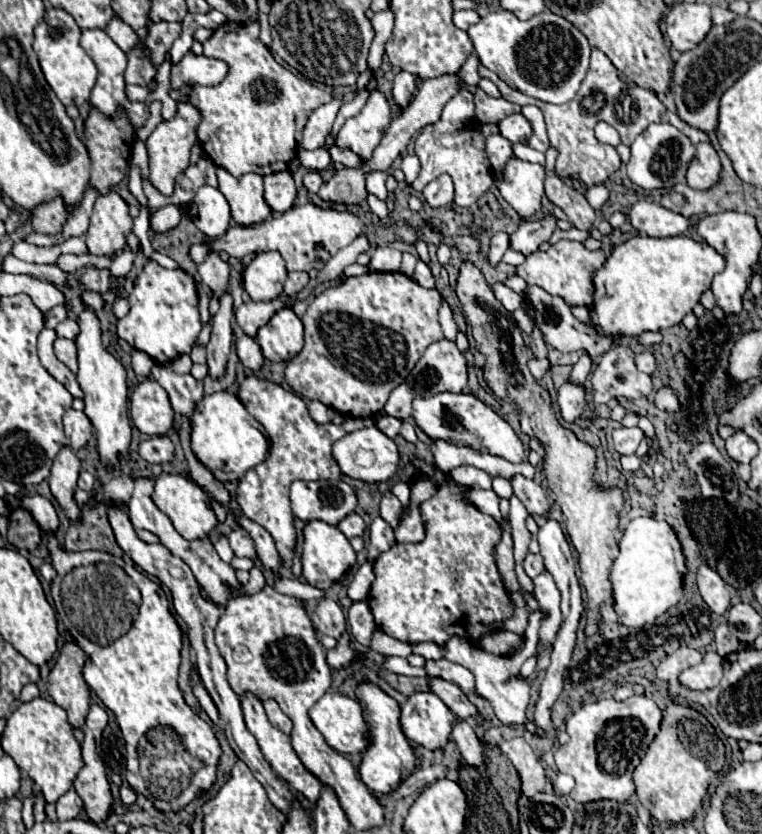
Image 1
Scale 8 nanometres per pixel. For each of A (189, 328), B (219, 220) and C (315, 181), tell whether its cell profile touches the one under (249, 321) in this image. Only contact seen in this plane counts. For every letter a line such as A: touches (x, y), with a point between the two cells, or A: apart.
A: apart
B: apart
C: apart

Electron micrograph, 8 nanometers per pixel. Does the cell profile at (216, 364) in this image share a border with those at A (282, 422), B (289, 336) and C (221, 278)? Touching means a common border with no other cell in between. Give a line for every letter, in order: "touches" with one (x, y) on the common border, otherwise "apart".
A: apart
B: apart
C: touches (219, 302)

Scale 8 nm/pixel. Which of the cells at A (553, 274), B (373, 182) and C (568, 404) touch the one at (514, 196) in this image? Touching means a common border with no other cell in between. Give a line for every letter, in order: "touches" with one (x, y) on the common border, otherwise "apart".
A: apart
B: apart
C: apart

